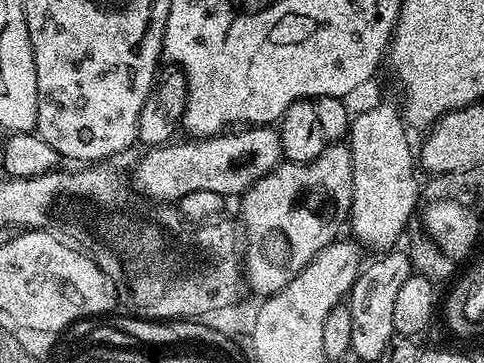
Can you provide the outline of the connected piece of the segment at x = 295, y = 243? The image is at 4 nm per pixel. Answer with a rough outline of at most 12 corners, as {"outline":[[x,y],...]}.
{"outline":[[348,145],[240,195],[243,275],[277,294],[349,217]]}

